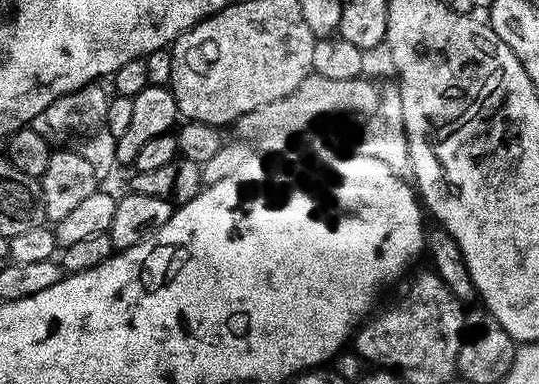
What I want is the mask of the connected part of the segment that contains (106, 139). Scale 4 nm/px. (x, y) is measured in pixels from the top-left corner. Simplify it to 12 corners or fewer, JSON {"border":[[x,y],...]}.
{"border":[[93,83],[36,115],[31,129],[82,155],[98,181],[116,164],[109,92]]}

